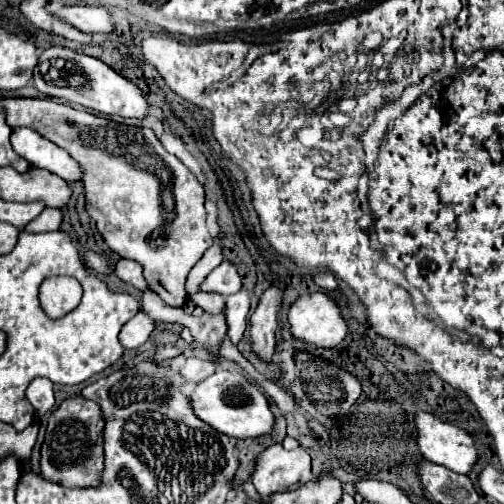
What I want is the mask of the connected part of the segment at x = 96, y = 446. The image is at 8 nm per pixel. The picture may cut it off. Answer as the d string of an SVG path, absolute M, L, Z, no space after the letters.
M83 397L65 399L49 417L45 443L41 447L41 475L65 487L93 487L103 471L103 415L95 401Z

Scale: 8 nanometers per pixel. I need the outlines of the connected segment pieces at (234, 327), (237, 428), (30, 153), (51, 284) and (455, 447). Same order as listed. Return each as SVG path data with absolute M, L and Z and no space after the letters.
M241 289L235 295L225 299L225 319L227 319L227 337L233 345L239 345L245 329L247 329L247 313L249 313L249 291Z
M217 369L215 375L197 383L195 391L189 395L189 403L201 421L211 425L215 431L235 439L267 435L271 433L271 427L273 427L273 413L269 409L269 403L263 391L255 383L247 381L245 375L235 371Z
M19 127L13 129L11 135L11 145L13 149L27 159L33 167L43 167L55 175L59 175L65 181L79 181L81 179L81 169L79 165L55 143L47 141L39 133Z
M49 277L39 289L41 307L52 319L61 318L73 311L82 295L80 283L72 277Z
M415 411L413 423L417 427L419 451L427 461L463 475L471 471L477 461L477 449L469 433L443 423L425 411Z

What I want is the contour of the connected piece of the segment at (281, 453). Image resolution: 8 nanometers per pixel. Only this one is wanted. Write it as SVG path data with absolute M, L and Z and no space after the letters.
M281 443L265 447L255 459L255 471L251 481L261 497L267 497L275 491L289 491L319 479L311 471L311 457L303 447L285 451Z

